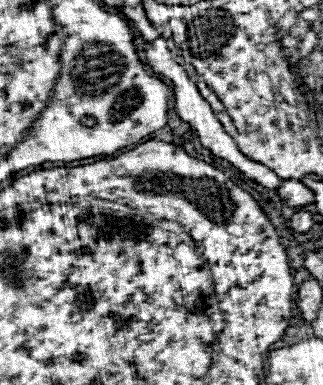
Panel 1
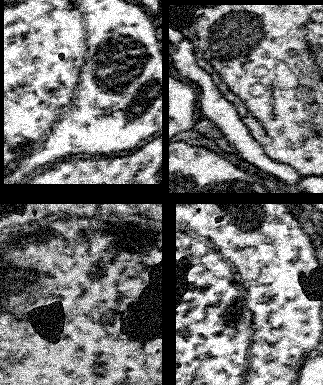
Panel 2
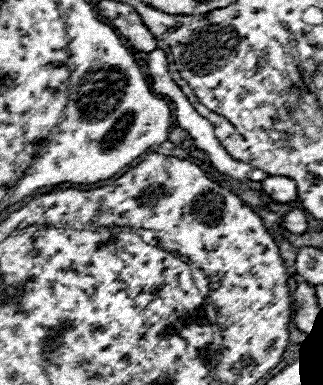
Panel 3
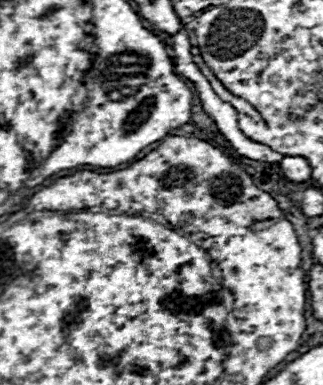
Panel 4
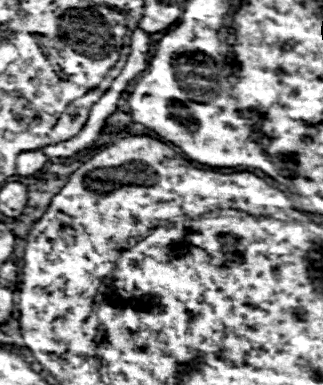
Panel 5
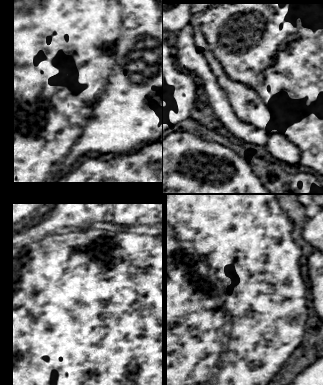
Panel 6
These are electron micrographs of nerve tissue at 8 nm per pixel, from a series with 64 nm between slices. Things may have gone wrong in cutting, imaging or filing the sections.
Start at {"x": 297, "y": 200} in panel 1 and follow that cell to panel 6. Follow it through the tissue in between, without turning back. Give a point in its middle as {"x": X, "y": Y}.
{"x": 282, "y": 149}

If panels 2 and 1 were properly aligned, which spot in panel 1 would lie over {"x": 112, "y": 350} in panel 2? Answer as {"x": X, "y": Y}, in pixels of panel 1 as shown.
{"x": 92, "y": 338}

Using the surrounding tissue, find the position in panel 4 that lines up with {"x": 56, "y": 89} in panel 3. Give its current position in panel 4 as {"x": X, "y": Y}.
{"x": 78, "y": 71}

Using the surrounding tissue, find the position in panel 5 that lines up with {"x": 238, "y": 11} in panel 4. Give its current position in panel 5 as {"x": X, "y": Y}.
{"x": 84, "y": 11}

